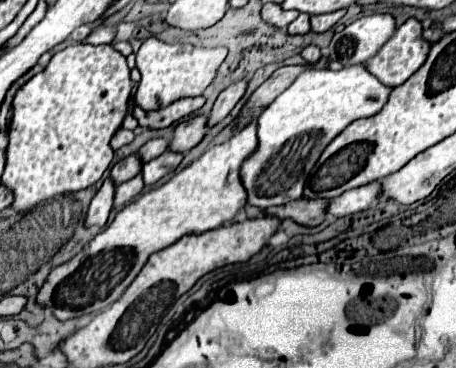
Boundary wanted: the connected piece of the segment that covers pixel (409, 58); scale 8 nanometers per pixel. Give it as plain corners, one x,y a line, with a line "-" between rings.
410,17
398,27
394,37
368,59
368,69
382,83
398,87
420,69
426,55
428,43
422,39
422,23
416,17

